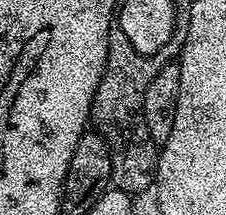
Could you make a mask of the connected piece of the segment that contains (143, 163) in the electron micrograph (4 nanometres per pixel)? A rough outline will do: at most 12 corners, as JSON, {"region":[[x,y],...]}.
{"region":[[114,26],[90,120],[108,147],[111,187],[156,183],[158,145],[144,91],[173,59],[140,56]]}

